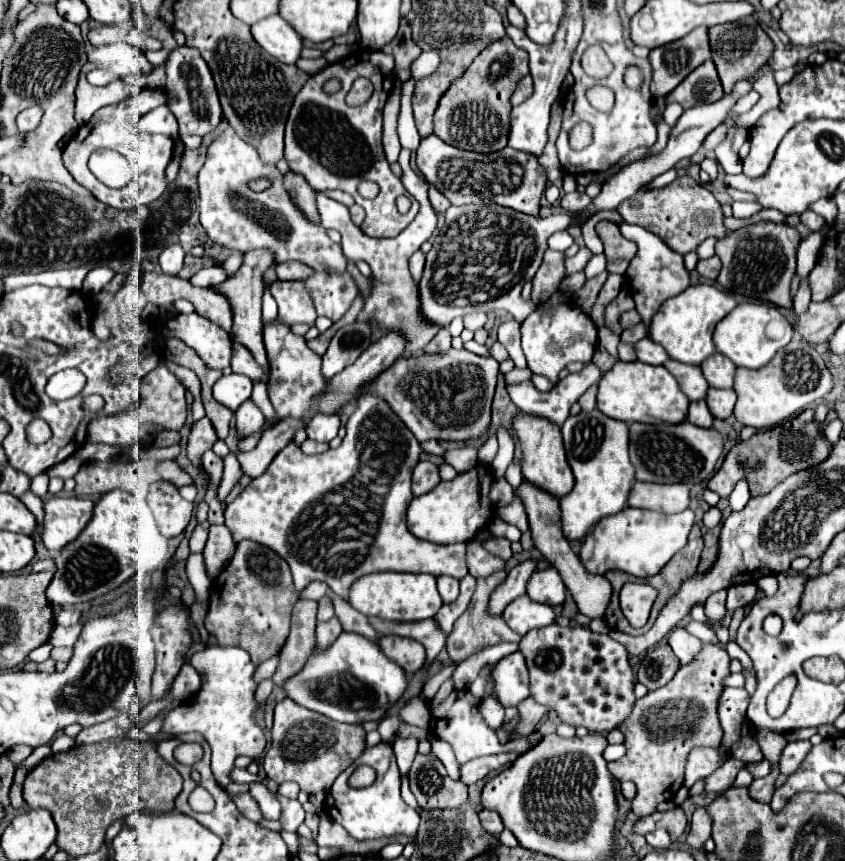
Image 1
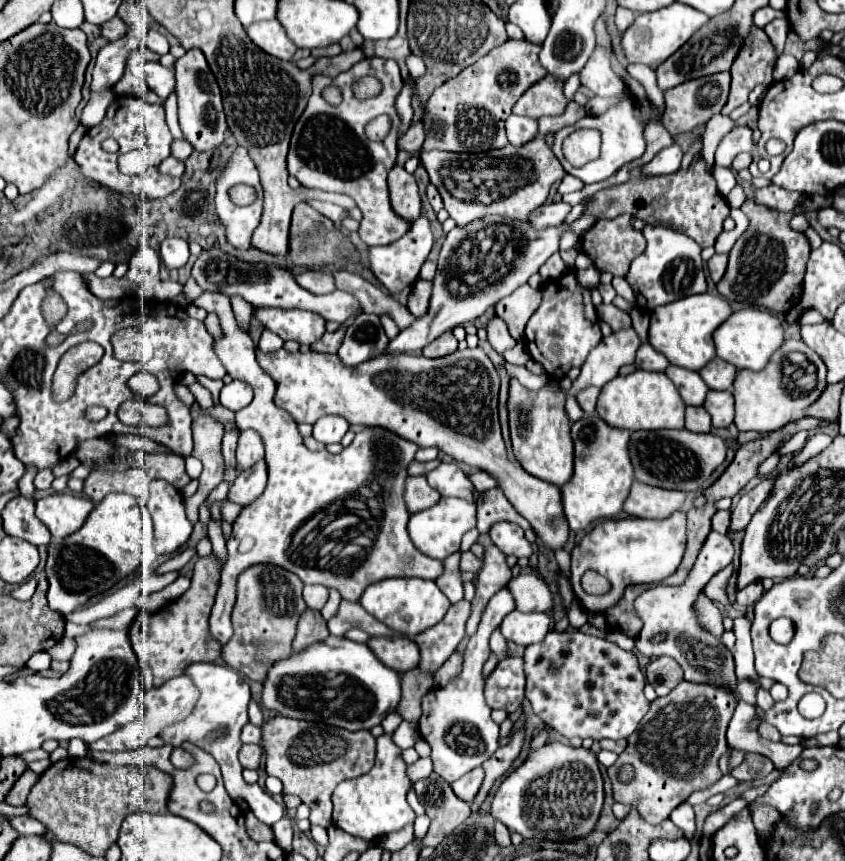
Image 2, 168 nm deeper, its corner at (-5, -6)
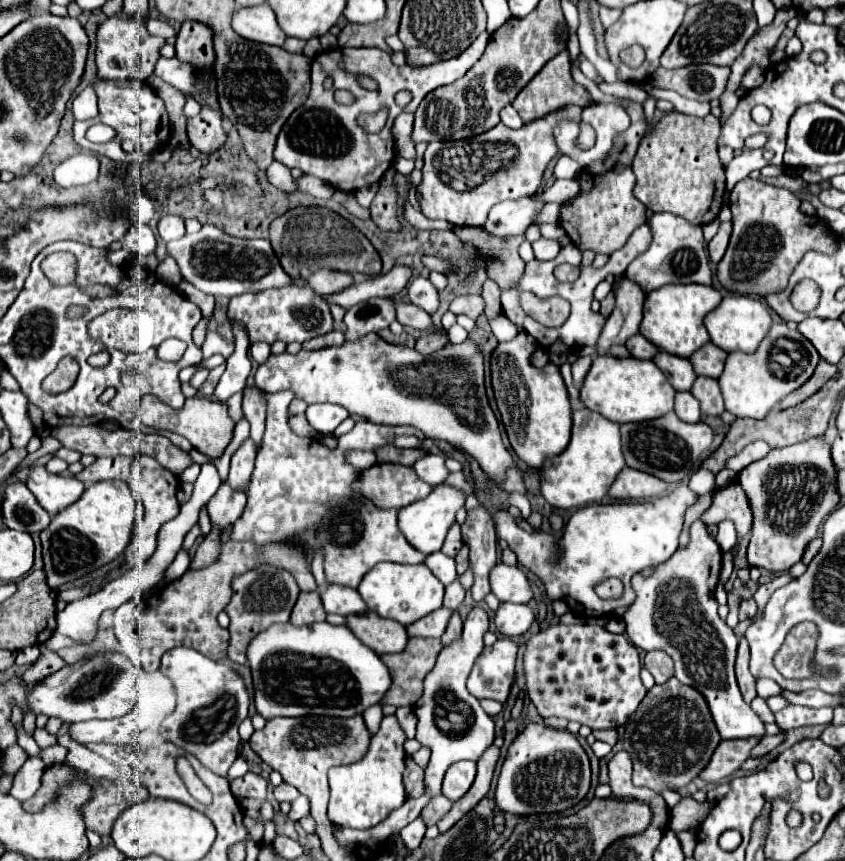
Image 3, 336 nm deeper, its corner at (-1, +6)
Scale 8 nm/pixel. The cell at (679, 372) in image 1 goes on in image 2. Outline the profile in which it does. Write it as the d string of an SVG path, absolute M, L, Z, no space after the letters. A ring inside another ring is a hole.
M668 365L666 375L674 381L678 393L682 395L686 405L702 405L706 395L708 395L708 387L702 381L702 377L696 371L678 367L678 365Z

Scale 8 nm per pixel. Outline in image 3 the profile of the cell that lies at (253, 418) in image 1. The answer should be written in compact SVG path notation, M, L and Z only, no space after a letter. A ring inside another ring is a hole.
M246 439L240 449L234 453L232 463L230 463L230 475L226 479L226 483L232 487L232 491L244 491L252 469L254 469L254 459L256 459L256 447L252 443L252 439Z

